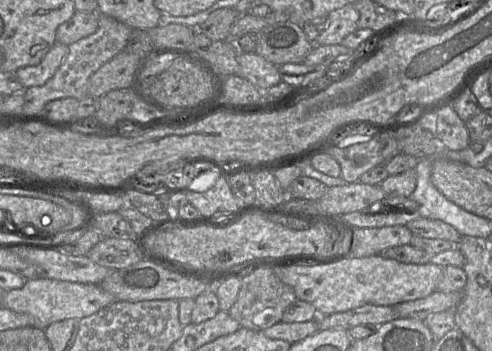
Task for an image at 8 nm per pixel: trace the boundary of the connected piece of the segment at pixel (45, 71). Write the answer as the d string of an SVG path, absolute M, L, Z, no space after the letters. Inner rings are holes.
M55 42L38 65L18 69L16 75L24 89L44 85L62 64L68 54L68 49L68 45Z

